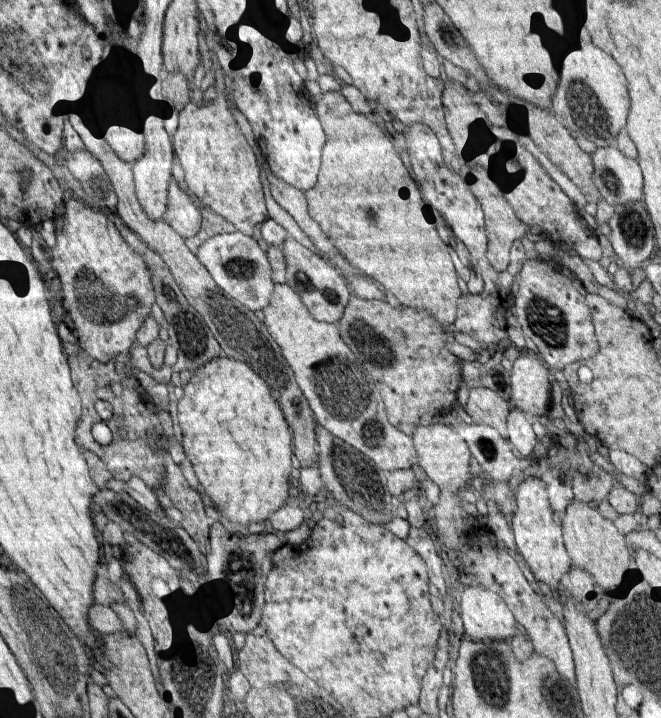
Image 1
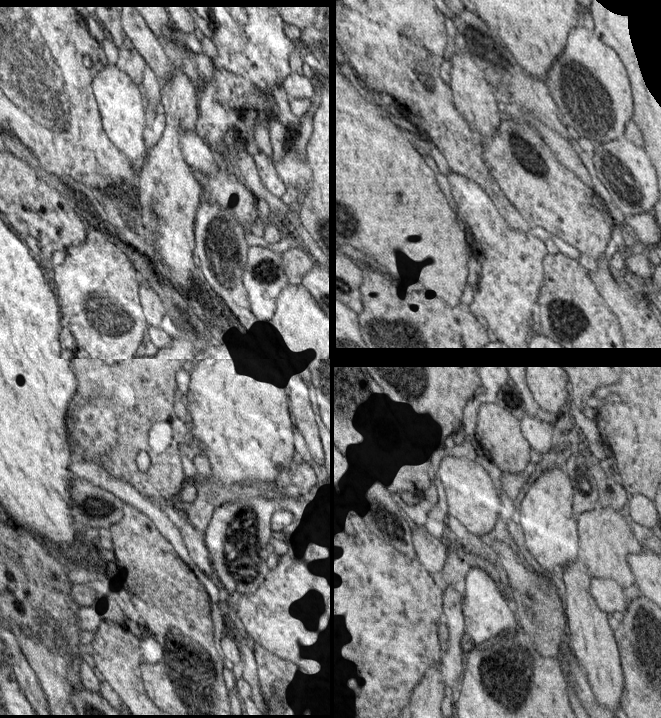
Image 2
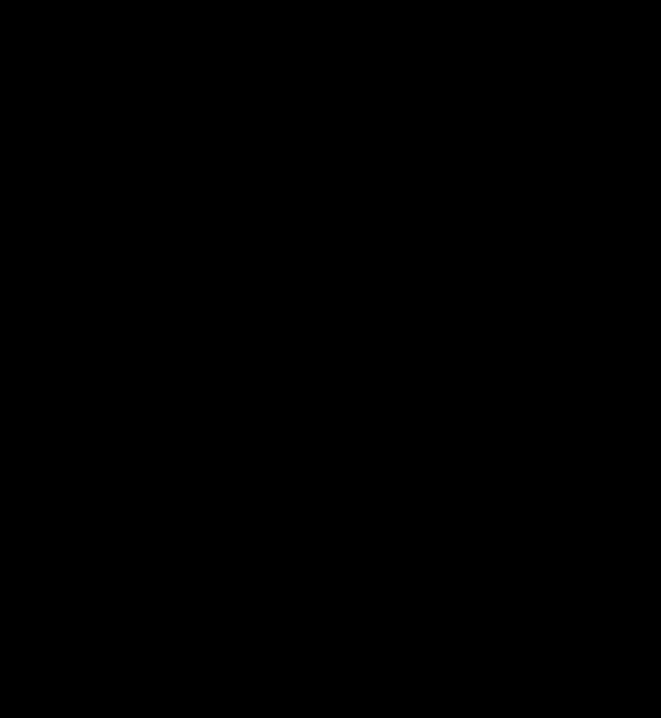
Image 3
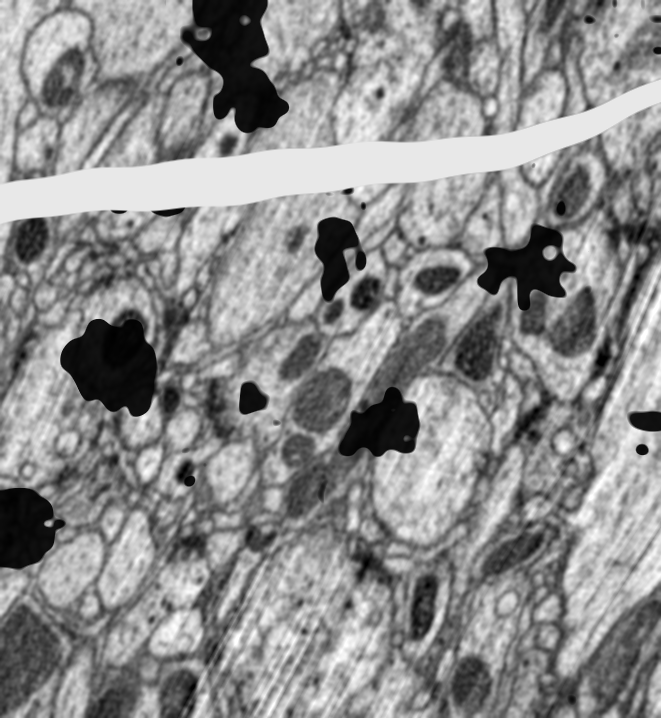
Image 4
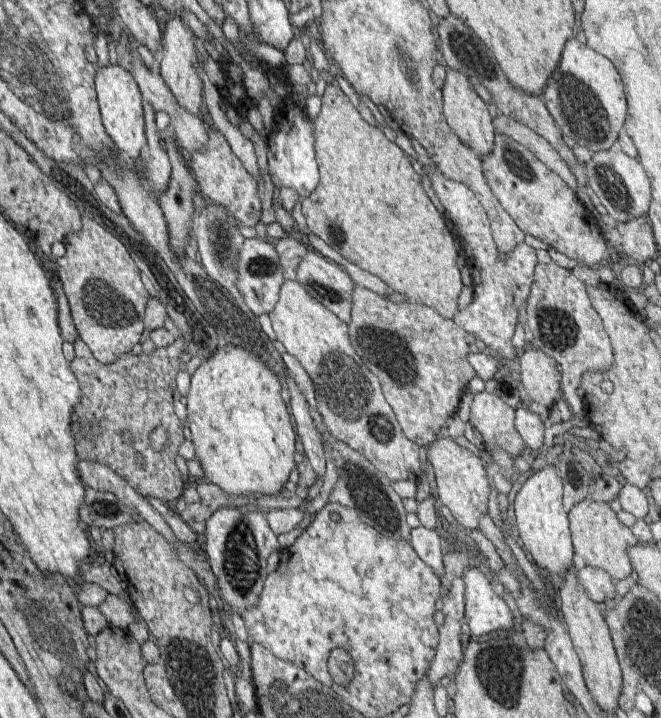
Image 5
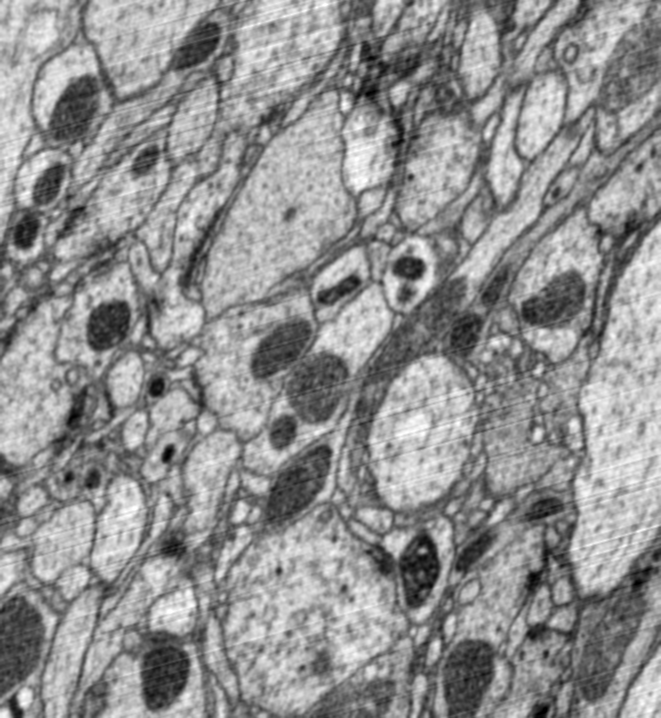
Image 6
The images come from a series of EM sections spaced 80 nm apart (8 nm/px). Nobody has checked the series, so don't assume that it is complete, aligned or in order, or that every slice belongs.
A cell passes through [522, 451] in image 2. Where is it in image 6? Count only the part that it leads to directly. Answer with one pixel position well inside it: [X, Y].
[173, 410]

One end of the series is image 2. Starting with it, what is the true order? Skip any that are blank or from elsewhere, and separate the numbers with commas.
2, 5, 6, 1, 4

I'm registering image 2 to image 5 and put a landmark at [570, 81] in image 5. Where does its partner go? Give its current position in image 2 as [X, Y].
[575, 69]

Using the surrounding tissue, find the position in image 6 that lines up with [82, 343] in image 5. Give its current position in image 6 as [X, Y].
[578, 343]

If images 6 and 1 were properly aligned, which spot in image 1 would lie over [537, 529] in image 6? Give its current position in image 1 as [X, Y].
[123, 529]

